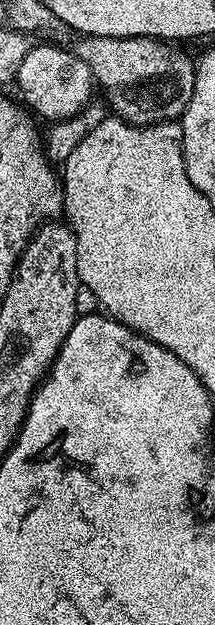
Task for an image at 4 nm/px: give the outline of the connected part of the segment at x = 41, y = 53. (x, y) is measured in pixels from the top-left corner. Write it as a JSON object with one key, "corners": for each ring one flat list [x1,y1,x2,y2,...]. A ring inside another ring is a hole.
{"corners":[[46,43,50,45,35,44,24,55,24,63,20,63,20,71,16,78,21,104,31,114,40,116,46,123,63,121,74,117,85,105,89,105,92,94,95,92,94,77,90,74,88,63,80,59,69,48,61,49,61,44]]}

